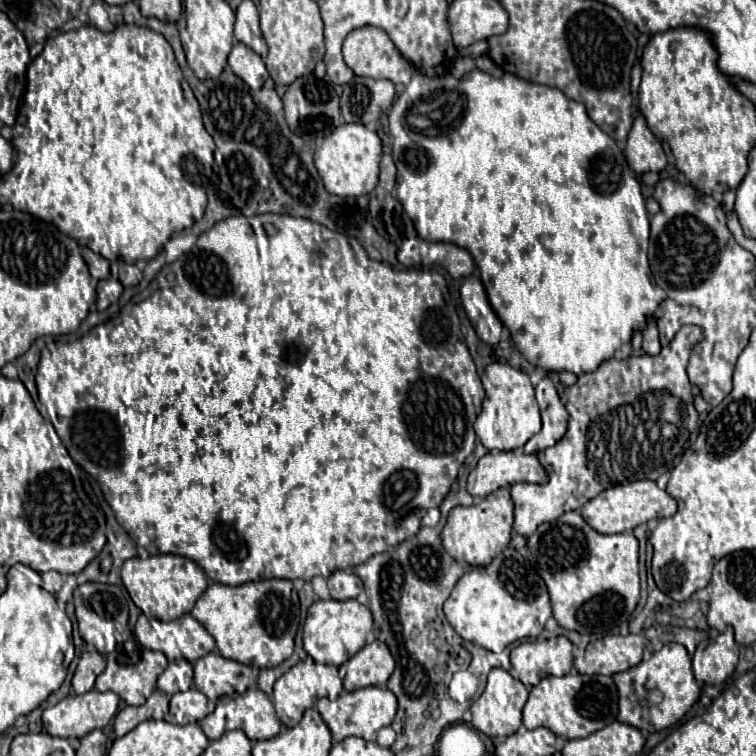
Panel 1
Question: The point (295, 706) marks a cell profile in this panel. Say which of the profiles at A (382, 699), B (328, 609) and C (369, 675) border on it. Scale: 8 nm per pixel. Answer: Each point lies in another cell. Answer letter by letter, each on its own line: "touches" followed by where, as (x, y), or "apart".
A: touches (328, 698)
B: touches (329, 664)
C: touches (341, 677)

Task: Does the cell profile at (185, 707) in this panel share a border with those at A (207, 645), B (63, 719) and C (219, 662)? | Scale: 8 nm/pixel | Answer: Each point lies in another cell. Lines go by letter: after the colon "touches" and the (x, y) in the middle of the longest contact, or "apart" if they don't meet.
A: apart
B: apart
C: touches (201, 692)

